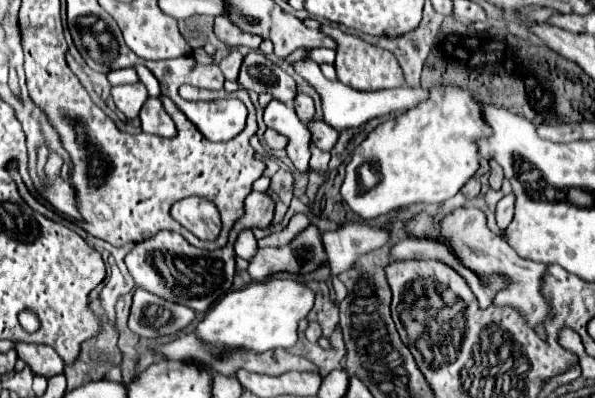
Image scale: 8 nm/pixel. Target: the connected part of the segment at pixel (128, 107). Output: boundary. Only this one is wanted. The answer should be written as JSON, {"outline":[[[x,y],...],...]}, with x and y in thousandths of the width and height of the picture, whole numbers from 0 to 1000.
{"outline":[[[237,206],[230,211],[213,211],[213,216],[190,216],[187,241],[193,251],[193,266],[213,291],[213,296],[230,296],[237,266],[244,261],[247,226]]]}

